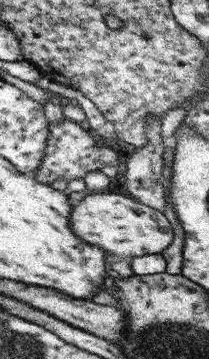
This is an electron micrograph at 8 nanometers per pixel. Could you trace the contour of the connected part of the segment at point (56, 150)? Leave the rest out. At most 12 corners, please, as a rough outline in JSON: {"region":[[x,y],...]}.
{"region":[[47,122],[40,184],[84,178],[119,154],[98,147],[78,123]]}

